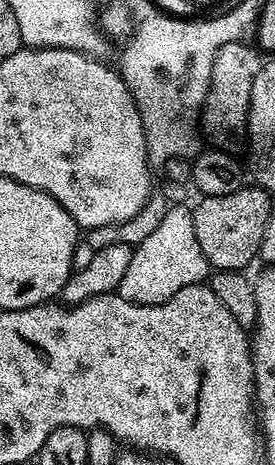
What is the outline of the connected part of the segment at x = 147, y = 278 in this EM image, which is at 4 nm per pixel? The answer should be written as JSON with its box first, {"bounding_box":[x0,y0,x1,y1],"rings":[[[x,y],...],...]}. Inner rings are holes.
{"bounding_box":[117,205,211,305],"rings":[[[170,205],[167,206],[160,225],[156,225],[156,229],[152,229],[152,233],[148,233],[148,237],[144,237],[144,241],[134,247],[132,261],[124,273],[124,281],[120,281],[117,294],[129,303],[160,305],[176,297],[180,289],[202,283],[211,271],[210,262],[200,249],[200,241],[196,241],[193,210],[189,206]]]}

